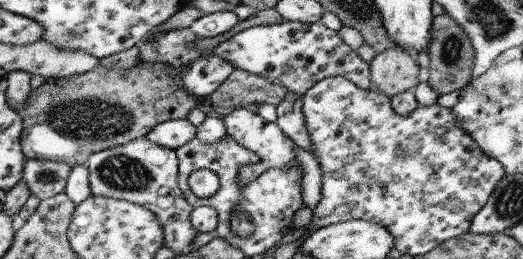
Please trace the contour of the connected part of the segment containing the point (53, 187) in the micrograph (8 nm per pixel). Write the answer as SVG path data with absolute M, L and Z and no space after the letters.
M27 159L21 176L30 194L40 200L62 193L70 170L59 161Z

